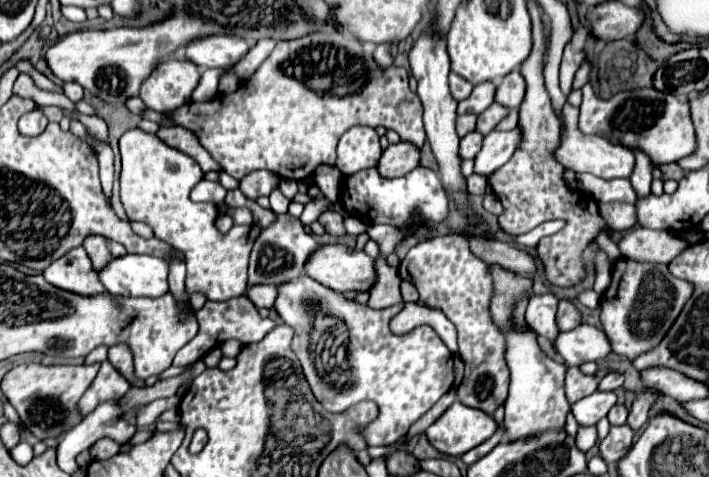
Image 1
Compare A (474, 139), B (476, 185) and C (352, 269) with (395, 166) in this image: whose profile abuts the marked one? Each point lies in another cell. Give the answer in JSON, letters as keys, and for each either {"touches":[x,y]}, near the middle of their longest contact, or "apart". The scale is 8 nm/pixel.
{"A":"apart","B":"apart","C":"apart"}

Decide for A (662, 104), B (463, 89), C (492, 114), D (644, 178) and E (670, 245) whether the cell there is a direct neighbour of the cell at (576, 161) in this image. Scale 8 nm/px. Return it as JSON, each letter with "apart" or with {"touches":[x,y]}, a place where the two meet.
{"A":{"touches":[599,135]},"B":"apart","C":"apart","D":{"touches":[633,165]},"E":"apart"}

